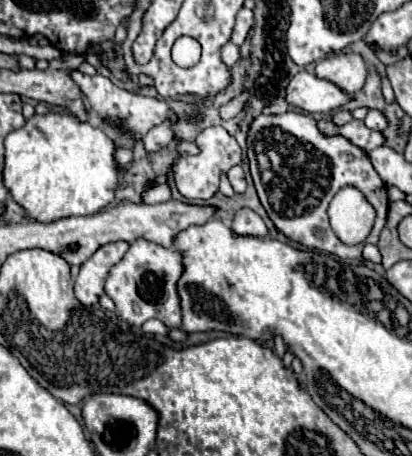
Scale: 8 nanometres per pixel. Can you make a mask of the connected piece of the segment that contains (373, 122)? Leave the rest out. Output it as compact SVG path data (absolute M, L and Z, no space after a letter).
M368 111L364 123L366 123L368 129L376 129L376 131L382 131L382 129L388 125L388 123L386 123L386 117L384 117L380 111Z

